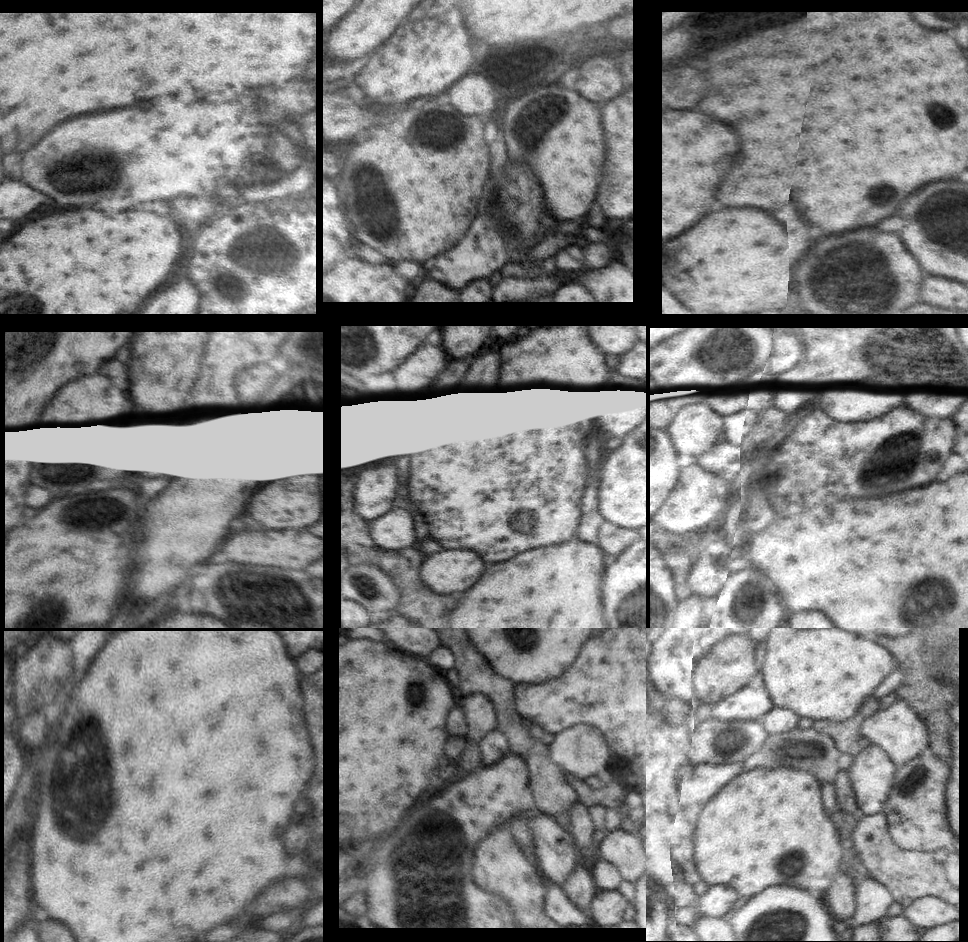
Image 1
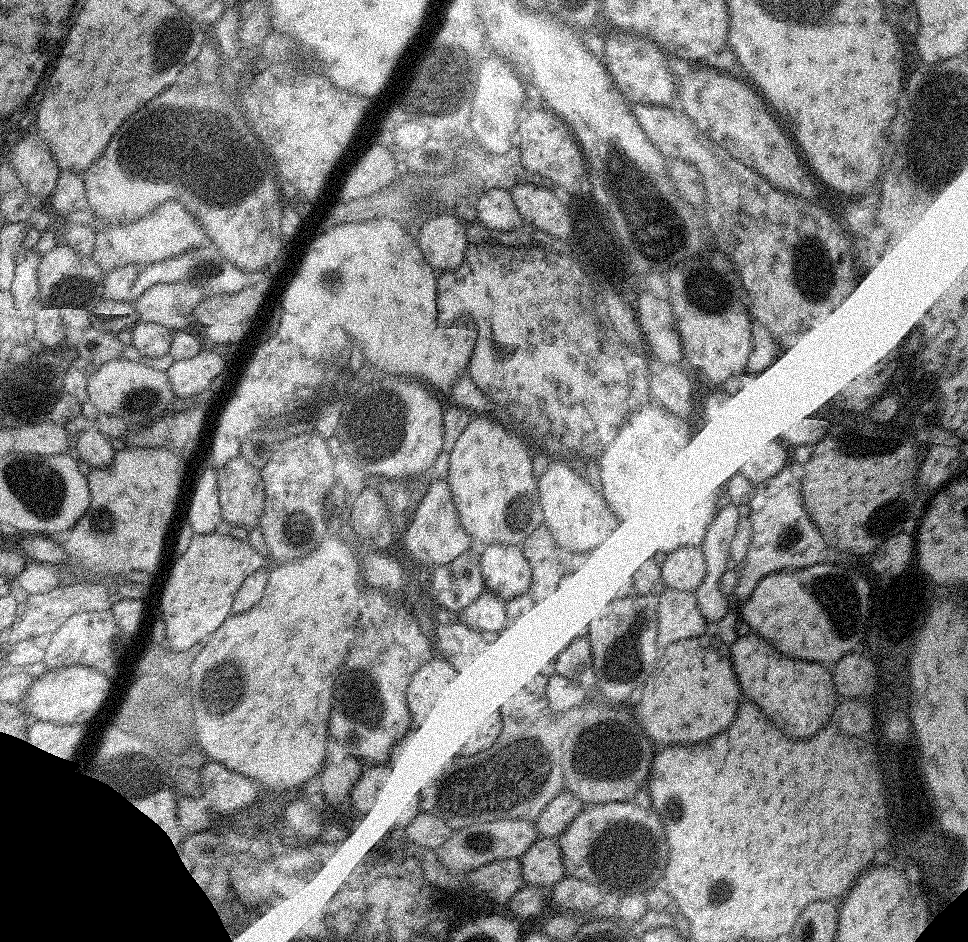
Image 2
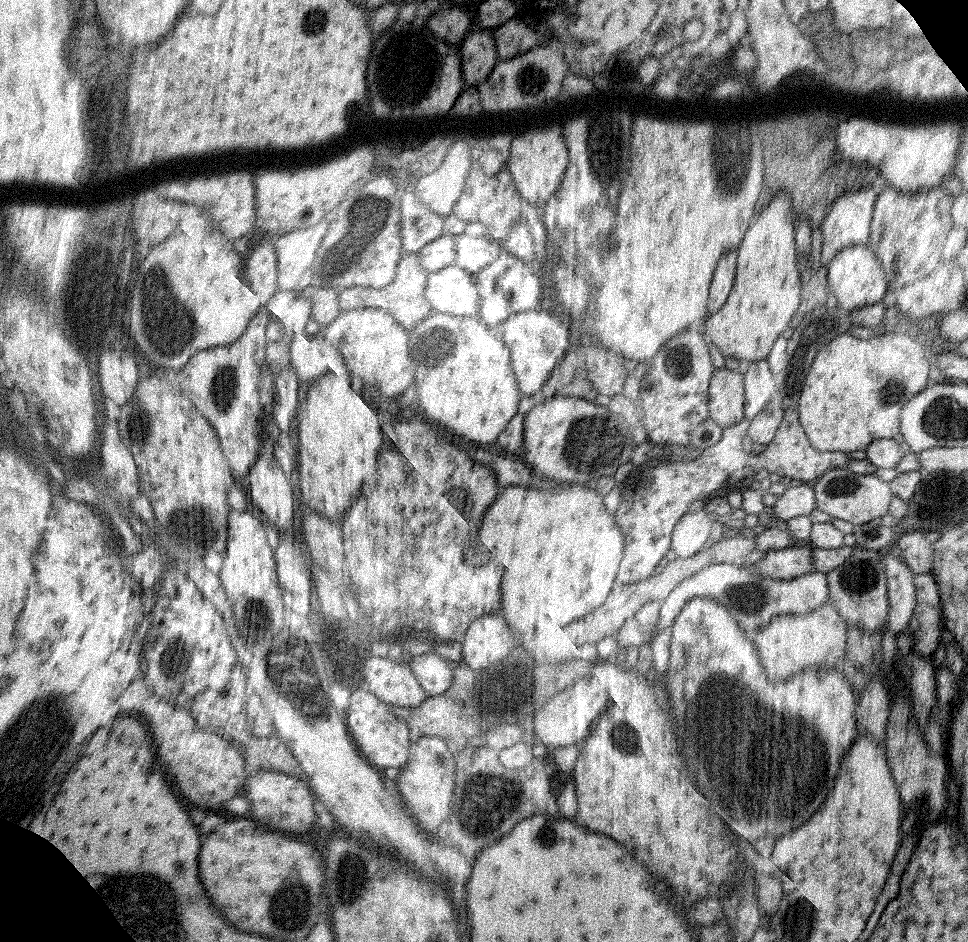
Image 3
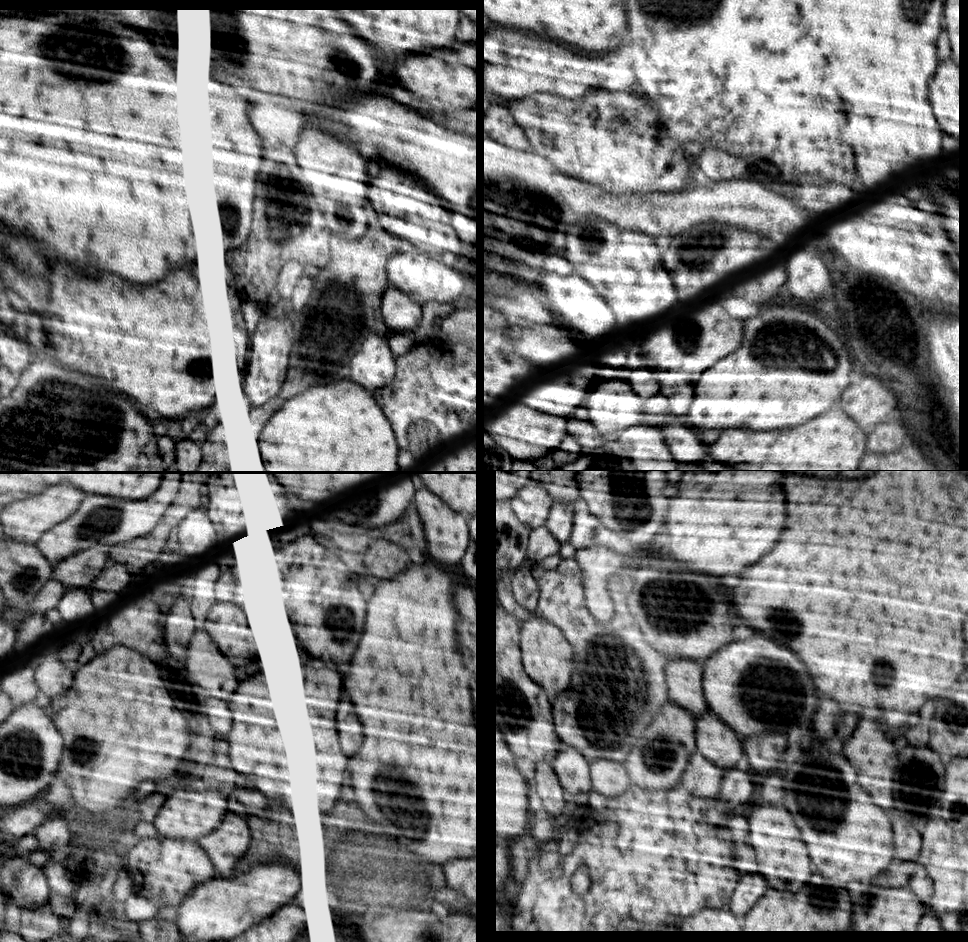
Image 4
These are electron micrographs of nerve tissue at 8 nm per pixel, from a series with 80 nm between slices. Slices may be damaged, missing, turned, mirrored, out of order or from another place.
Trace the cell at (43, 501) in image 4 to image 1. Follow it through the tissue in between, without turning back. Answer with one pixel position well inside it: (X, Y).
(501, 864)

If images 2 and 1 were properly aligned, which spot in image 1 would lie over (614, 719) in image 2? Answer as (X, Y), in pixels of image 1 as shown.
(809, 284)

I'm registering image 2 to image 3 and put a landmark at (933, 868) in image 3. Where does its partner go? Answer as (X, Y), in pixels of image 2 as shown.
(11, 72)

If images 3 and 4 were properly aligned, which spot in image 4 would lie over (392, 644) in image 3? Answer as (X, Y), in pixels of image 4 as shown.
(449, 319)

